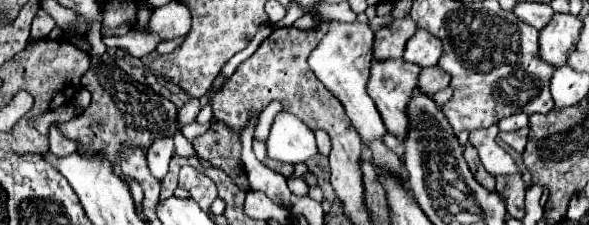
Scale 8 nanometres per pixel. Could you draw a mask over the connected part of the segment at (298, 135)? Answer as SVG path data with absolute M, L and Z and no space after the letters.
M280 111L268 135L268 157L282 163L308 161L318 153L314 133L292 113Z

